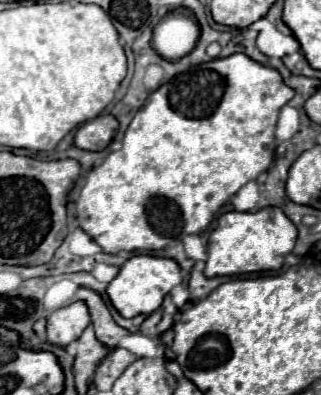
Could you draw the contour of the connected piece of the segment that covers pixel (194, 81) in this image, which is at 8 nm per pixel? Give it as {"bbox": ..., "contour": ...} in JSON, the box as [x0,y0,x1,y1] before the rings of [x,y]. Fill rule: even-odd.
{"bbox":[76,54,294,254],"contour":[[[232,54],[228,58],[220,58],[220,60],[212,60],[212,62],[204,62],[200,66],[194,66],[190,72],[184,72],[176,78],[172,78],[170,82],[162,84],[158,90],[154,90],[144,106],[138,110],[138,114],[134,116],[134,120],[130,122],[126,136],[122,140],[122,148],[118,152],[112,152],[106,156],[104,164],[90,170],[86,176],[86,184],[76,200],[76,210],[78,210],[78,224],[80,228],[108,254],[118,254],[120,250],[126,252],[154,252],[154,250],[162,250],[164,246],[168,246],[172,240],[182,240],[184,236],[190,234],[202,234],[210,222],[214,220],[214,216],[218,214],[218,210],[250,180],[258,180],[260,174],[264,174],[270,166],[272,166],[272,158],[274,158],[274,148],[276,148],[276,138],[274,138],[274,130],[276,130],[276,122],[278,122],[278,114],[280,108],[284,104],[288,104],[294,98],[294,90],[290,90],[290,86],[284,84],[282,76],[278,74],[278,70],[270,68],[270,66],[262,66],[258,62],[254,62],[252,58],[248,58],[246,54]]]}

